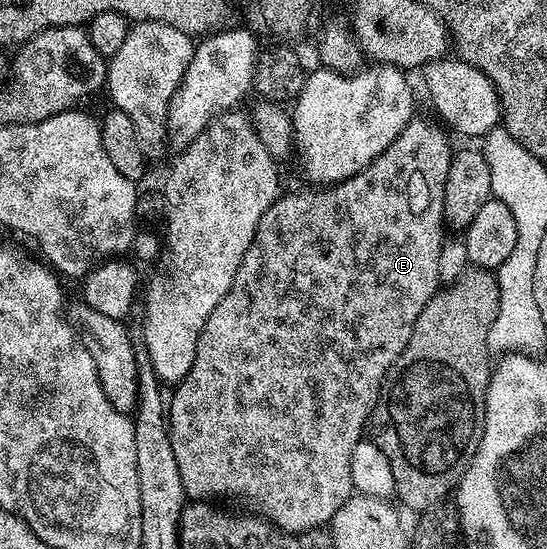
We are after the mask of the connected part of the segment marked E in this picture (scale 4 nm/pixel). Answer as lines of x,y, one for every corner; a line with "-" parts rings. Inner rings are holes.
422,115
416,116
403,128
401,135
397,135
397,139
393,139
393,143
386,151
386,160
395,161
395,177
399,180
399,201
383,201
381,194
374,193
371,190
386,187
387,173
385,170
379,169
380,167
370,165
361,171
357,171
357,175
353,175
336,185
306,187
307,189
299,189
296,193
284,192
275,198
275,201
269,207
269,211
265,211
265,215
261,215
261,219
257,223
257,231
253,235
253,243
249,247
249,251
245,251
245,255
241,259
241,267
237,267
237,275
233,275
233,283
229,287
229,291
225,291
225,299
221,299
221,303
217,303
217,307
213,307
213,315
209,315
209,319
203,328
203,333
199,336
193,367
189,367
189,375
185,375
185,379
174,386
175,394
172,397
170,394
169,397
169,428
171,442
173,443
173,456
177,459
177,471
181,471
181,483
185,487
188,498
206,501
208,499
219,499
215,497
240,497
241,500
248,501
252,505
250,508
258,516
271,521
277,528
284,529
286,533
304,533
310,529
323,529
333,519
333,515
337,515
337,511
342,505
353,496
353,475
351,474
353,447
357,447
357,443
364,440
365,430
368,428
371,419
371,412
374,411
375,404
379,401
379,394
383,388
384,381
387,379
387,373
391,370
391,364
401,355
401,351
405,351
405,347
413,335
413,327
417,323
417,315
421,315
421,311
425,311
425,303
429,303
429,299
433,299
433,295
439,292
441,288
439,272
437,271
437,259
441,259
441,247
445,240
445,234
443,234
443,229
445,230
445,222
443,220
445,179
449,179
449,163
453,156
453,148
451,149
451,141
447,138
449,136
448,130
442,124
432,121
426,121

